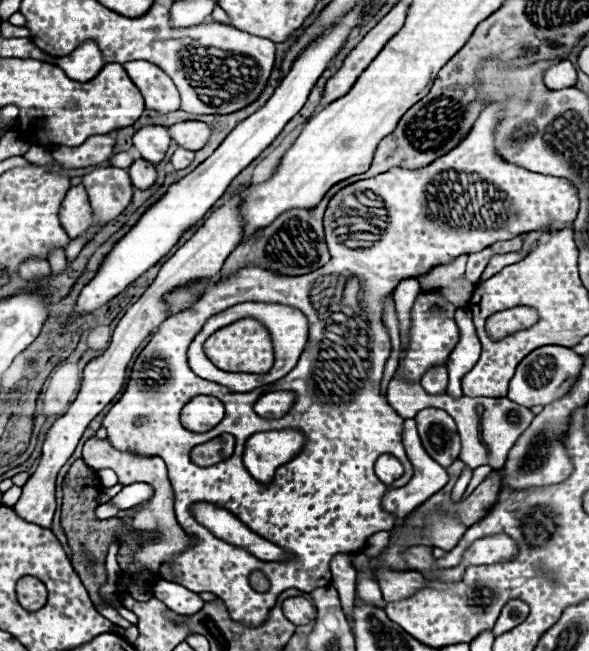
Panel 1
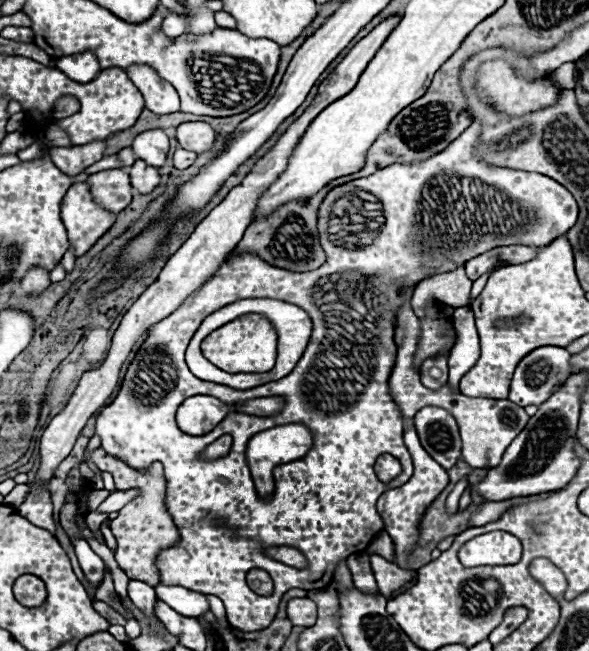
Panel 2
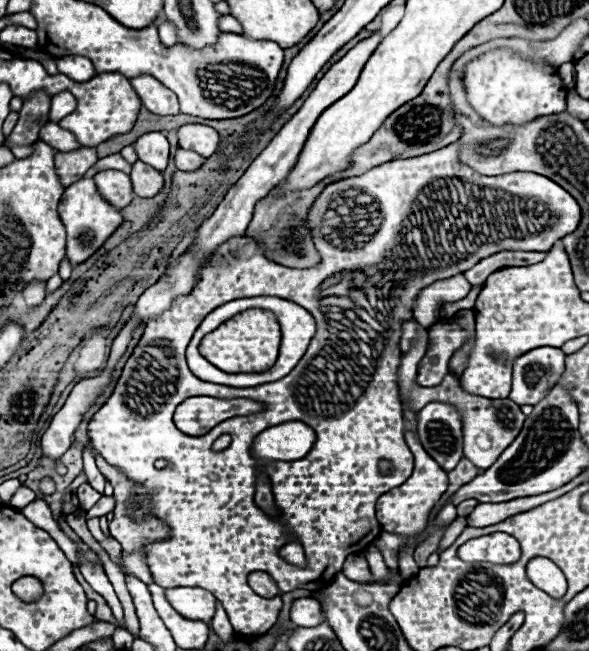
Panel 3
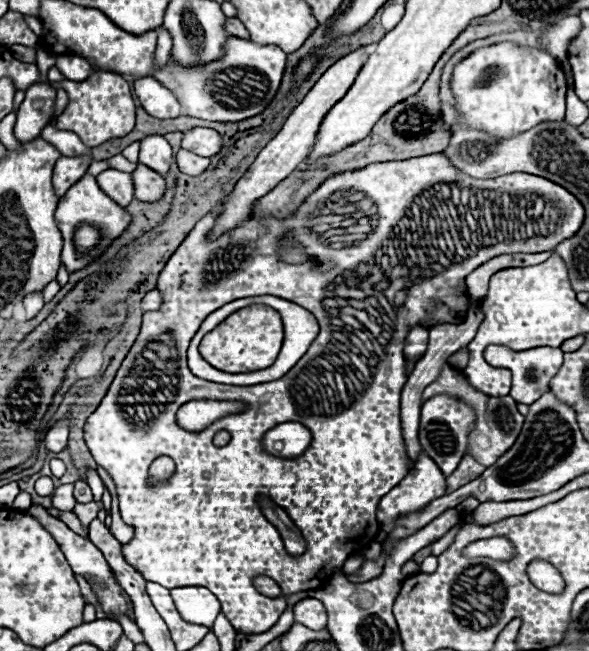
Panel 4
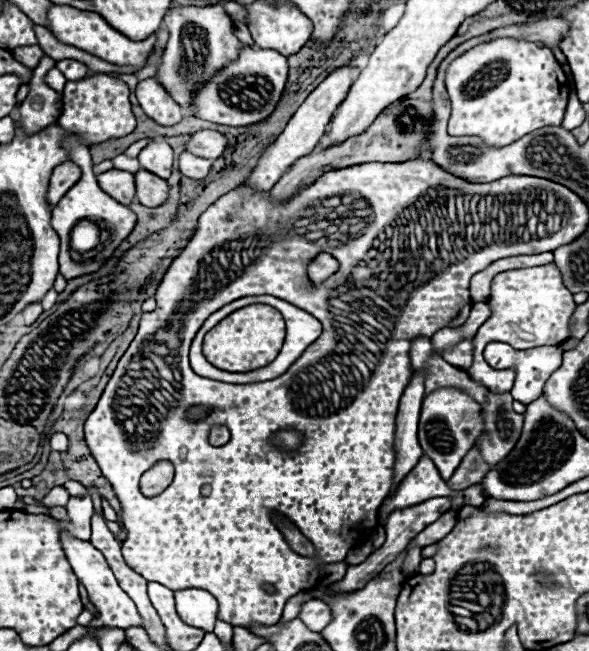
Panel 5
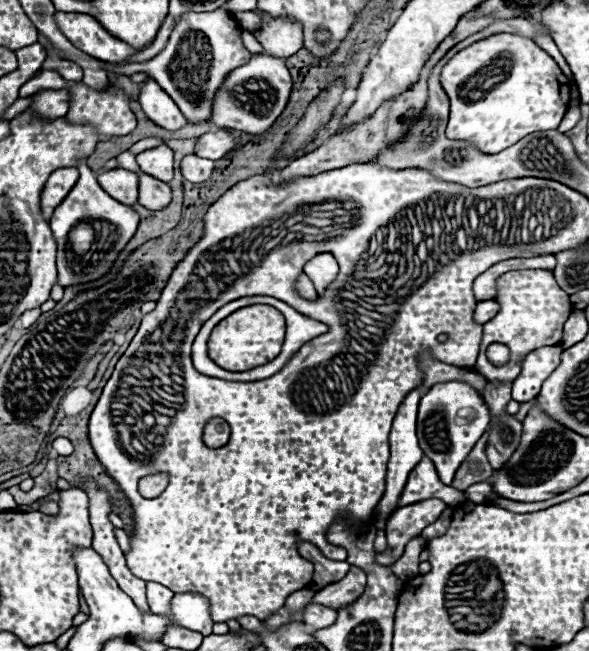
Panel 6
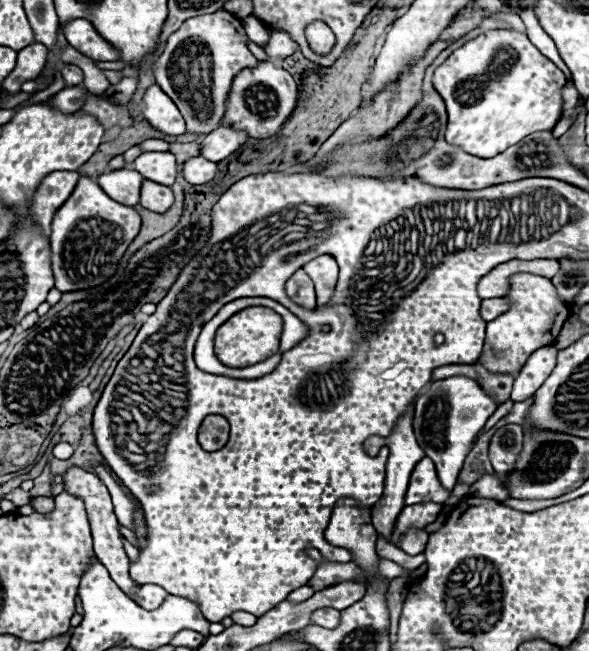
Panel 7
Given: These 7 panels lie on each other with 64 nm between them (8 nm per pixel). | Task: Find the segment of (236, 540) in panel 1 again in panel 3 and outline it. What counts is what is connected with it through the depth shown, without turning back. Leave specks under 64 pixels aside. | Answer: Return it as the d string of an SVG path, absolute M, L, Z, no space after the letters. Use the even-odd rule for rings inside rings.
M292 540L292 542L288 542L286 546L280 548L280 556L282 556L286 562L302 568L305 567L306 558L304 550L302 546L300 546L300 542L296 542L296 540Z

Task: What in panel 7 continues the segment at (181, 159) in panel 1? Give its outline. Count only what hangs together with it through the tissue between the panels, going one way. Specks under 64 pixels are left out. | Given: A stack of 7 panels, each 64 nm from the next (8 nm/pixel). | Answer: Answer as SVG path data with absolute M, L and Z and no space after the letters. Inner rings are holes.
M194 156L190 160L186 160L182 164L182 174L190 184L206 184L212 180L216 172L216 164L202 158L202 156Z

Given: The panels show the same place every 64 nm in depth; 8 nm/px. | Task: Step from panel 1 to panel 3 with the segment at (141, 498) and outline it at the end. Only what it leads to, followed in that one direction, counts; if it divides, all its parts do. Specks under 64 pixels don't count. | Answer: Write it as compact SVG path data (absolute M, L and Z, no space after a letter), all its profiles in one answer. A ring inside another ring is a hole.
M104 496L100 498L100 502L86 514L86 518L90 516L106 516L108 512L112 512L116 508L116 498L114 496Z

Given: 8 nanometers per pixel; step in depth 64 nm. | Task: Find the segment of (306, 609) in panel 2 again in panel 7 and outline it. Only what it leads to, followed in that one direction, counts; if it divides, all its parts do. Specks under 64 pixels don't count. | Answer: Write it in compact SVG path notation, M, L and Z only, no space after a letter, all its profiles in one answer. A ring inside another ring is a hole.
M320 608L314 610L310 616L310 624L322 626L322 628L336 628L340 622L340 612L334 608Z

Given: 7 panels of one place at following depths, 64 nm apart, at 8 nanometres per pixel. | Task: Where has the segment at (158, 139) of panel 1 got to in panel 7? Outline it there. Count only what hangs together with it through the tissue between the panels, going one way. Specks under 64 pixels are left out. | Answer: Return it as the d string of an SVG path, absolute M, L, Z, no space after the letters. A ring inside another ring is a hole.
M142 152L134 160L134 170L152 182L172 186L176 178L176 160L172 152Z

